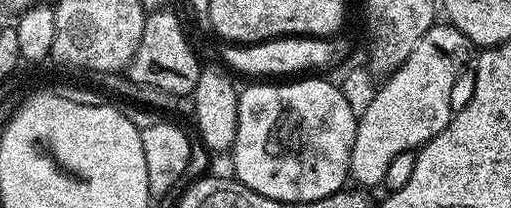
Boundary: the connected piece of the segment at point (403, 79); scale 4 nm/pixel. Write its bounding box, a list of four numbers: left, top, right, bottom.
[349,22,473,189]

